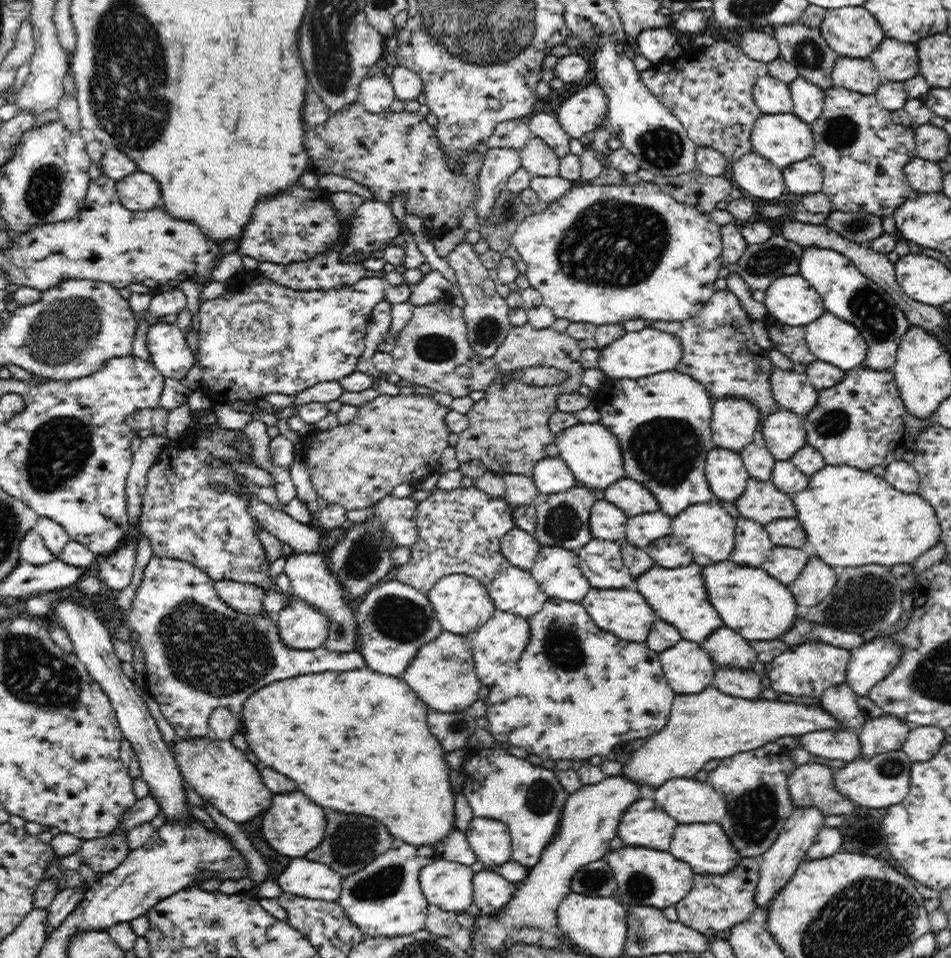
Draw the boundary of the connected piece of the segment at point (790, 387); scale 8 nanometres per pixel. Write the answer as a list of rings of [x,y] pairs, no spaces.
[[[772,366],[768,381],[772,397],[782,409],[804,416],[816,404],[819,390],[812,386],[805,372]]]

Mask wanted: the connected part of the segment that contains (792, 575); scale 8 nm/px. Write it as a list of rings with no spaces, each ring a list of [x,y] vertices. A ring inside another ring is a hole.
[[[775,546],[761,567],[782,584],[791,585],[806,566],[808,558],[810,556],[804,550]]]

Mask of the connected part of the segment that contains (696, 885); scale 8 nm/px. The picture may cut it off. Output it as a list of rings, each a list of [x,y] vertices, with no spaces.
[[[741,857],[740,860],[736,862],[736,866],[734,866],[732,870],[728,870],[726,874],[695,874],[690,892],[676,904],[678,920],[682,924],[685,924],[685,926],[696,930],[696,932],[712,938],[718,933],[732,930],[732,928],[741,922],[750,920],[756,910],[760,908],[755,899],[761,877],[760,869],[761,865],[758,864],[757,861],[754,861],[752,857]]]

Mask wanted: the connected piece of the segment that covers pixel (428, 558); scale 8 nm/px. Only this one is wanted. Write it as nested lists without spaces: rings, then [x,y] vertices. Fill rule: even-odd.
[[[473,484],[461,485],[454,490],[436,490],[416,506],[416,542],[412,542],[409,560],[395,571],[396,580],[427,593],[439,578],[449,574],[465,574],[477,578],[487,585],[496,575],[506,570],[511,564],[500,550],[500,540],[514,527],[513,507],[502,496],[492,497]]]

